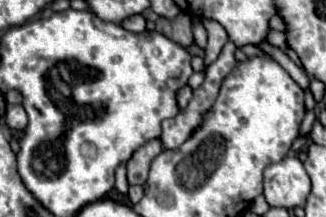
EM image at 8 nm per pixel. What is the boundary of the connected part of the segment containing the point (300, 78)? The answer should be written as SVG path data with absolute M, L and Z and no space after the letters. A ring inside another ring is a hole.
M263 41L263 43L259 43L259 47L263 47L269 55L273 55L273 59L293 77L293 81L299 85L299 87L303 87L303 89L307 89L309 87L309 79L307 79L307 75L283 53L283 51L279 51L279 49L275 49L275 47L271 47L267 41Z

